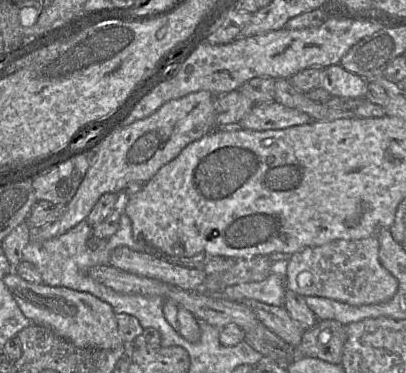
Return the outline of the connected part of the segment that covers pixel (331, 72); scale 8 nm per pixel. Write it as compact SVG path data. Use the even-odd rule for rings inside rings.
M335 64L322 69L319 87L328 91L332 97L363 98L367 80Z

